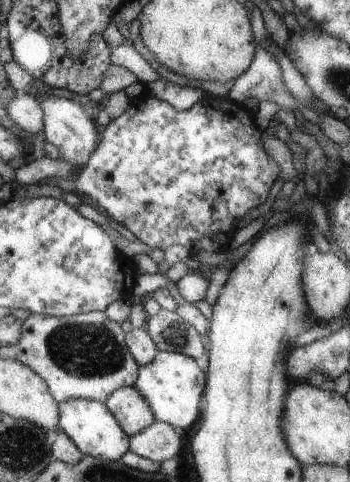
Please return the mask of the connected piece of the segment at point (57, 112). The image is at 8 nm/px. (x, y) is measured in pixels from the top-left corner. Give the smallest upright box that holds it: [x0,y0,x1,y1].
[25,78,101,172]

